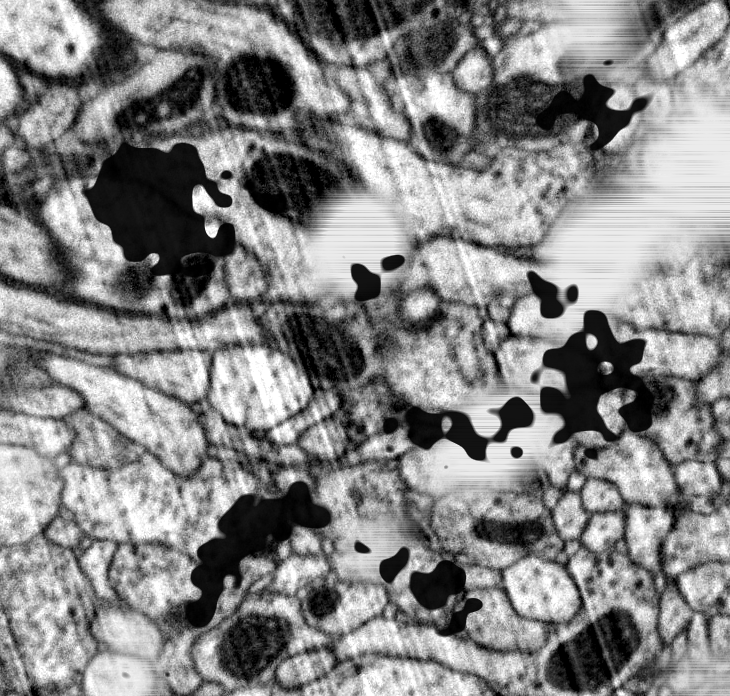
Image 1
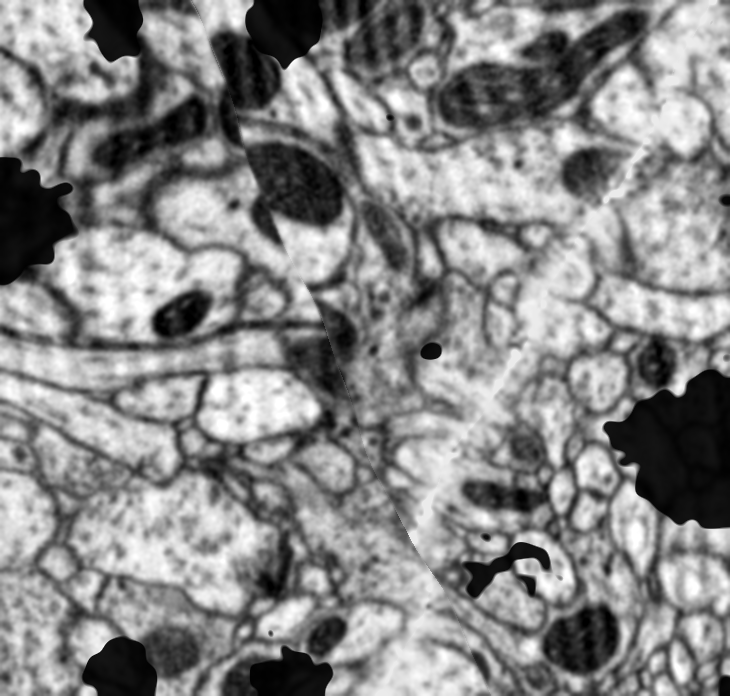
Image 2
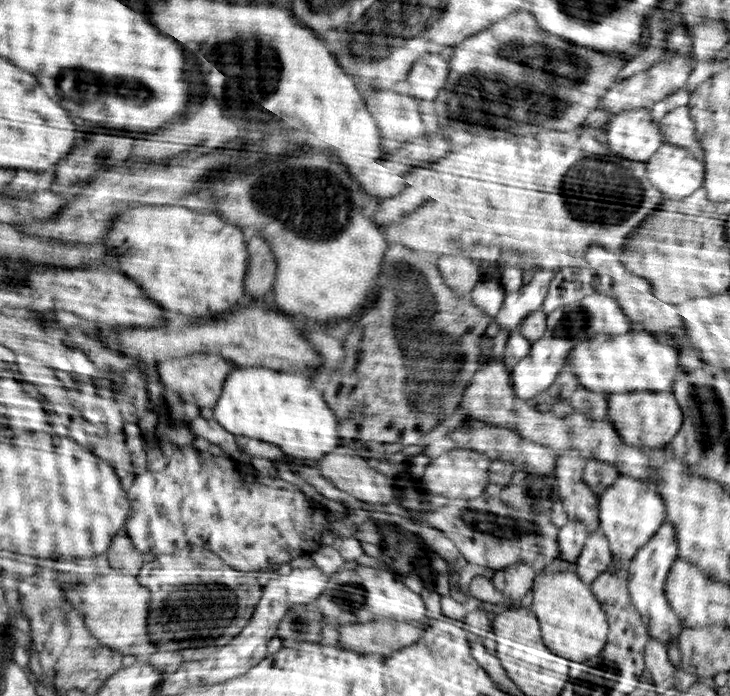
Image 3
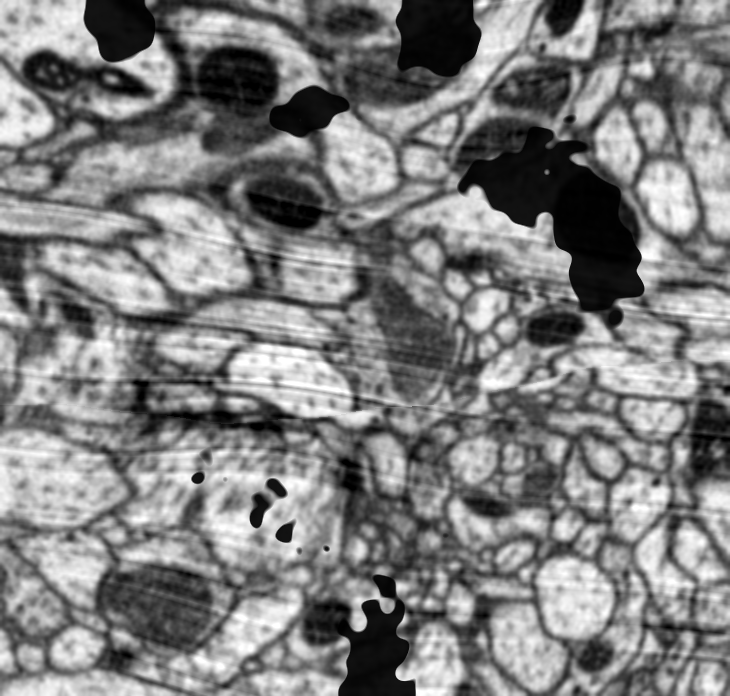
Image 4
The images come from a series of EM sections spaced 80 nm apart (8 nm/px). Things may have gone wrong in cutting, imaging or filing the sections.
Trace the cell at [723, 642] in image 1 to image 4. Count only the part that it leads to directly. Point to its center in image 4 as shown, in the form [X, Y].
[716, 609]

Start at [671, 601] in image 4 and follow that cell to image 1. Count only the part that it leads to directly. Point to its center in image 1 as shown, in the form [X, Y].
[647, 527]

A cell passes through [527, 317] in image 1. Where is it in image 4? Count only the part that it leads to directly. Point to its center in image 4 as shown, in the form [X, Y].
[549, 333]

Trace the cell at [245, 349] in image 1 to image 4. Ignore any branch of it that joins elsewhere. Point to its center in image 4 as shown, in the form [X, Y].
[302, 382]

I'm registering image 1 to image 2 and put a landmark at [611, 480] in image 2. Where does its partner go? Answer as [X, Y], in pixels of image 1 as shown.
[620, 509]

